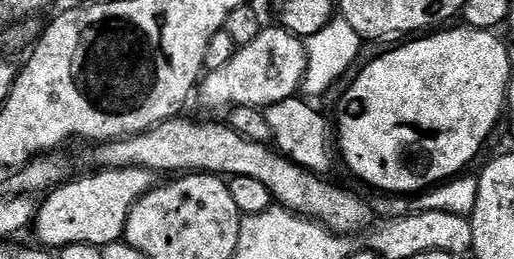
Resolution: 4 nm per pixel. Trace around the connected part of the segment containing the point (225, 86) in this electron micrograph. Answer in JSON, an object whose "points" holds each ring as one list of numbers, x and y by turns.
{"points":[[281,27,263,28,252,43,241,46,228,63,219,69,211,69,201,78,202,101,210,109,229,110,248,105,265,107,295,96,302,88,306,74,306,46,303,38]]}

